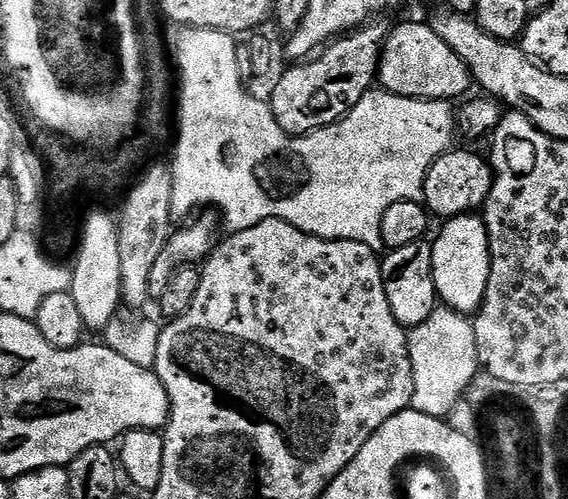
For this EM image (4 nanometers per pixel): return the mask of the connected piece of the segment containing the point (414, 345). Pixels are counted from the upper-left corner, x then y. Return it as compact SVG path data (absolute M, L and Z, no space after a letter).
M445 306L436 308L425 322L410 329L408 348L414 380L412 409L435 419L446 419L481 366L472 321Z

